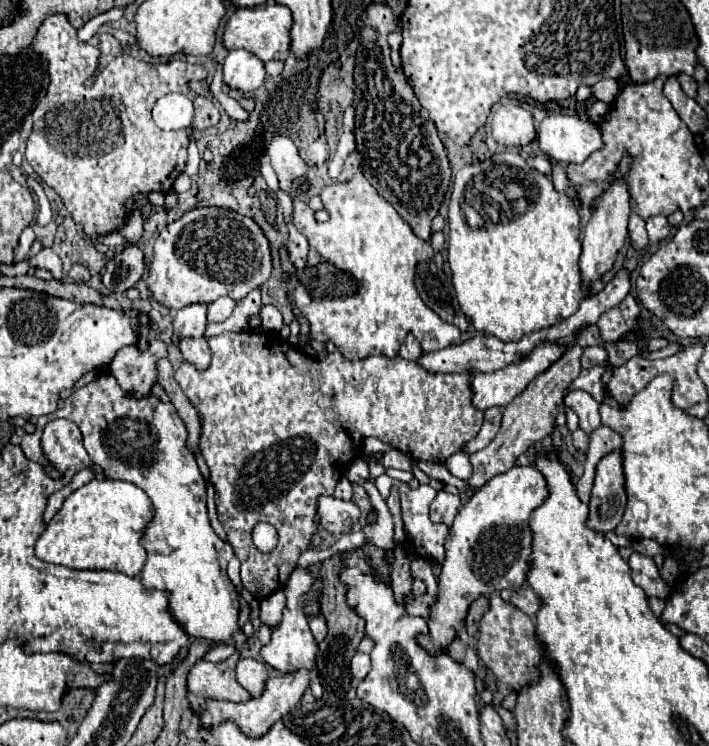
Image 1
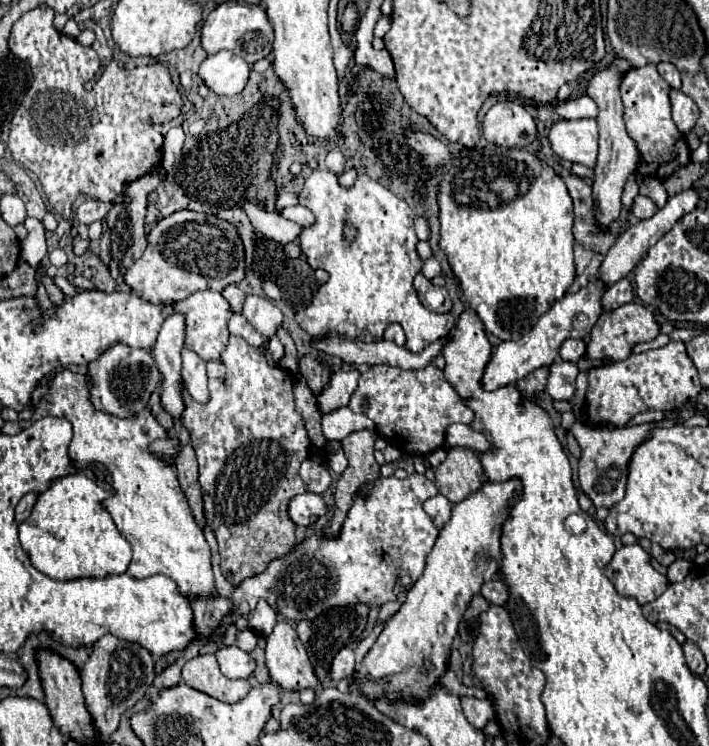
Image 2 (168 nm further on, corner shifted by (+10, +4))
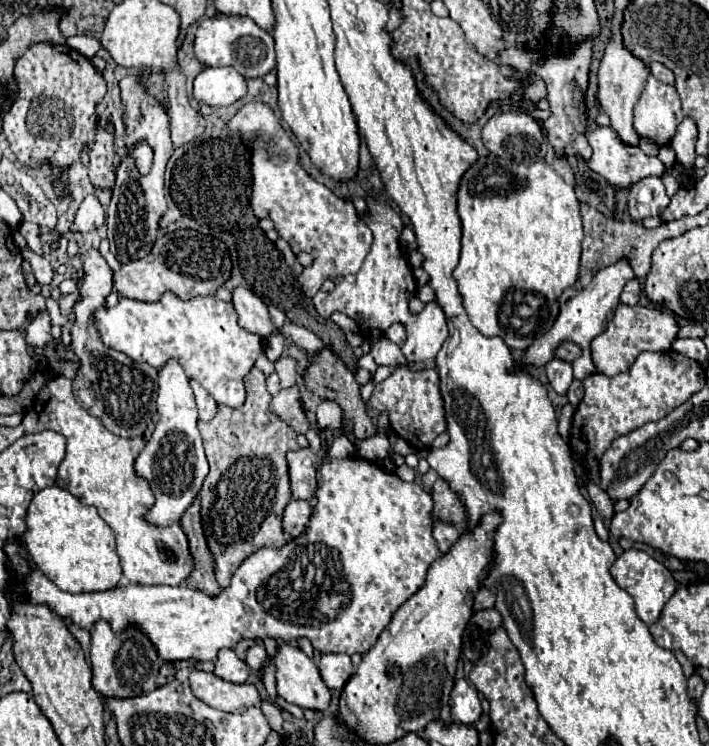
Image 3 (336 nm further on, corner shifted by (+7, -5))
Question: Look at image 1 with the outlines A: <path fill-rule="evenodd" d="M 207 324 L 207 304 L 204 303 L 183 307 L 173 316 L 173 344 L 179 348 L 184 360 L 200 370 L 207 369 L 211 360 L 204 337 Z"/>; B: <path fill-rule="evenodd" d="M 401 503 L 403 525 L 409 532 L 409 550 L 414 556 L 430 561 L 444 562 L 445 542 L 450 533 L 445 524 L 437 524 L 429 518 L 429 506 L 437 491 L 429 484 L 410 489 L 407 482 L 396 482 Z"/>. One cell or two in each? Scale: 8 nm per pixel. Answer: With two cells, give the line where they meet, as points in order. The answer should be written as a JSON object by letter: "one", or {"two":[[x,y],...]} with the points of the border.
{"A":{"two":[[203,337],[182,337],[178,342],[178,346]]},"B":"one"}

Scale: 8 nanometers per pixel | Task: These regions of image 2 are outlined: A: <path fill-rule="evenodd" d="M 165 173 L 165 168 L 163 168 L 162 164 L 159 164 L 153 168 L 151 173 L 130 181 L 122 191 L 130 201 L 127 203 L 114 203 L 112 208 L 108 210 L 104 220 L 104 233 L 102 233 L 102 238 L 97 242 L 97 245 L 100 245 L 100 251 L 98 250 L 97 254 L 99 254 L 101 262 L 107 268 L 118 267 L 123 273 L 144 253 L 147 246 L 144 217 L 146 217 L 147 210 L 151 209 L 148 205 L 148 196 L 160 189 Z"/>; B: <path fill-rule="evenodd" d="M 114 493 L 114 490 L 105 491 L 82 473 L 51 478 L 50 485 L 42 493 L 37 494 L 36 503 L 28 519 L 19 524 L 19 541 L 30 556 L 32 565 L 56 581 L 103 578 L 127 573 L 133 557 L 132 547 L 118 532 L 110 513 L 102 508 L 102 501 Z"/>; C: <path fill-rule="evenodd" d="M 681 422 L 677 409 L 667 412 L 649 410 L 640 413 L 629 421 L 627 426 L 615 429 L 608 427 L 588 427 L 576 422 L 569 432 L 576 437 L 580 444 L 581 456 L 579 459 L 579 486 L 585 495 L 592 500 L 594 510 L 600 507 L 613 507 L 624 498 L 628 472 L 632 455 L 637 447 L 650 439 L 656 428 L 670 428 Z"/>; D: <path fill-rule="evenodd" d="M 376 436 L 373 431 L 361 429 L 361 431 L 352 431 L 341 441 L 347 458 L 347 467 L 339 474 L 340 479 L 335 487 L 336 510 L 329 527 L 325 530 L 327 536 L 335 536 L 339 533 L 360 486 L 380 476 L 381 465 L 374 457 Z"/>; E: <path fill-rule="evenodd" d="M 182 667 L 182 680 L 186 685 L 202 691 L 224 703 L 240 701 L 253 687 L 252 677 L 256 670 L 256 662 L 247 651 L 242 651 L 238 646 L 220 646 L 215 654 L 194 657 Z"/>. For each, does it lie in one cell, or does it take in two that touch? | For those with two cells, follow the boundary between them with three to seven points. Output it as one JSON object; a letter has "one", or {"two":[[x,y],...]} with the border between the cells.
{"A":"one","B":"one","C":{"two":[[665,412],[659,420],[629,424],[627,426]]},"D":"one","E":{"two":[[215,654],[219,670],[225,676],[233,679],[251,679]]}}

